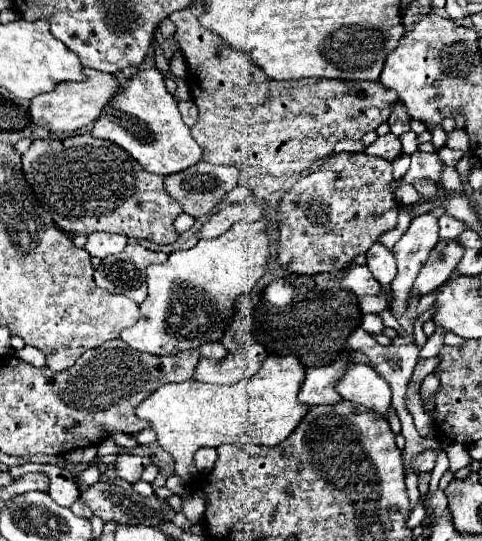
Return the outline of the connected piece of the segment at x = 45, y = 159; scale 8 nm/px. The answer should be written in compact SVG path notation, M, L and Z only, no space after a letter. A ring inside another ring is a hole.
M90 132L74 134L64 140L34 140L22 156L22 170L44 210L52 214L54 224L72 236L116 232L128 238L144 238L154 244L174 244L180 236L174 228L174 220L182 214L182 206L164 190L164 178L146 172L140 162L114 142L98 140Z

